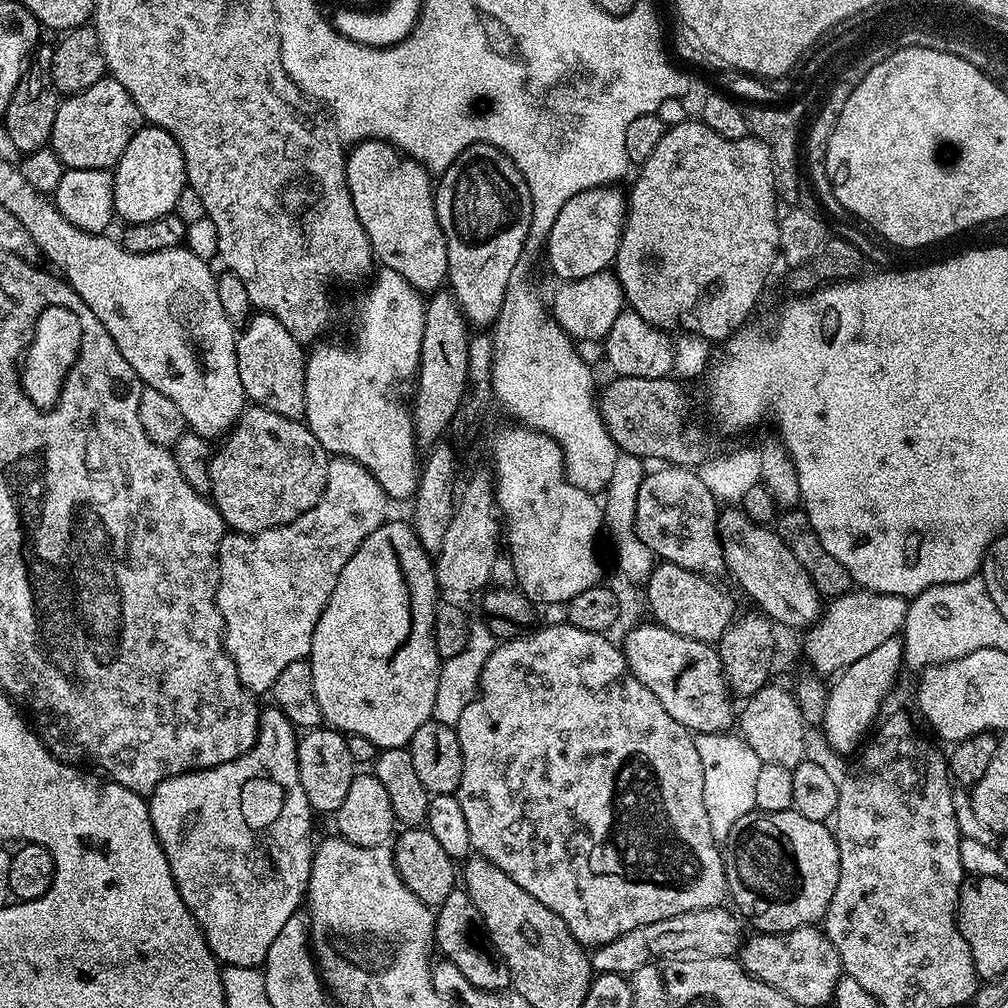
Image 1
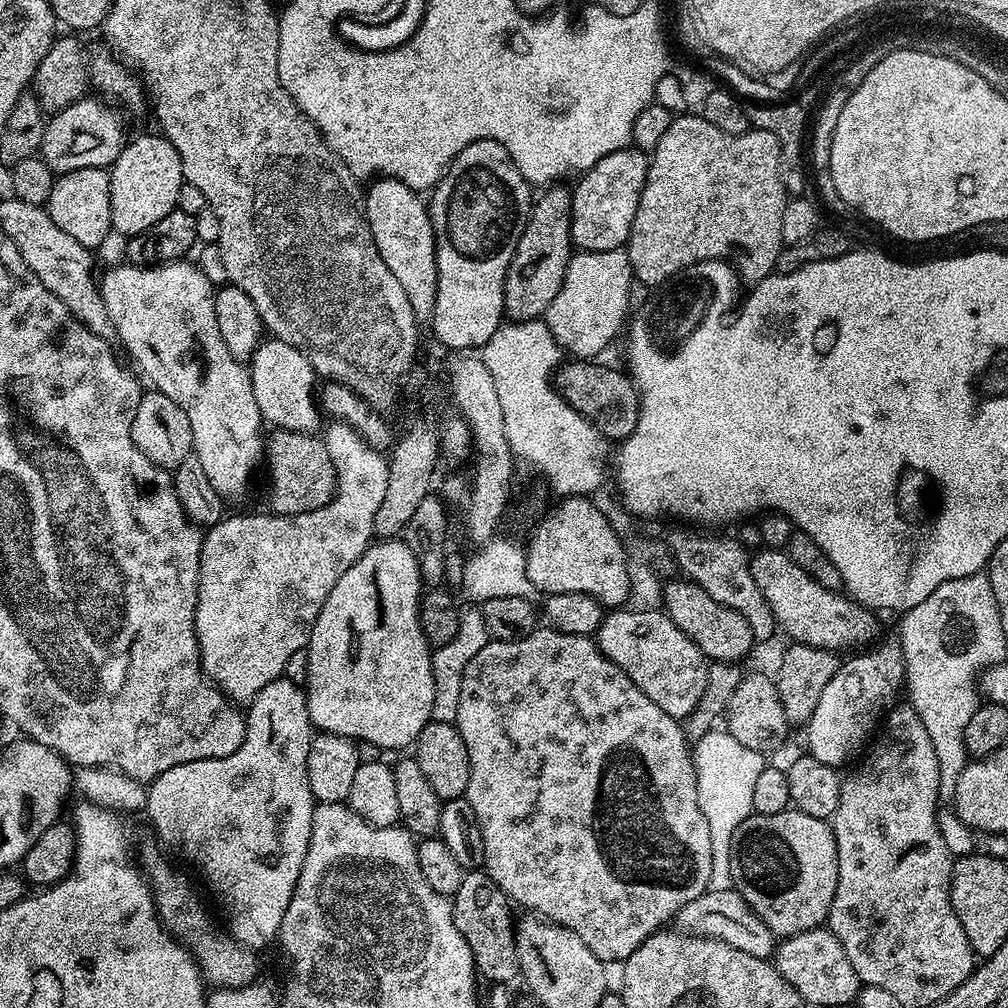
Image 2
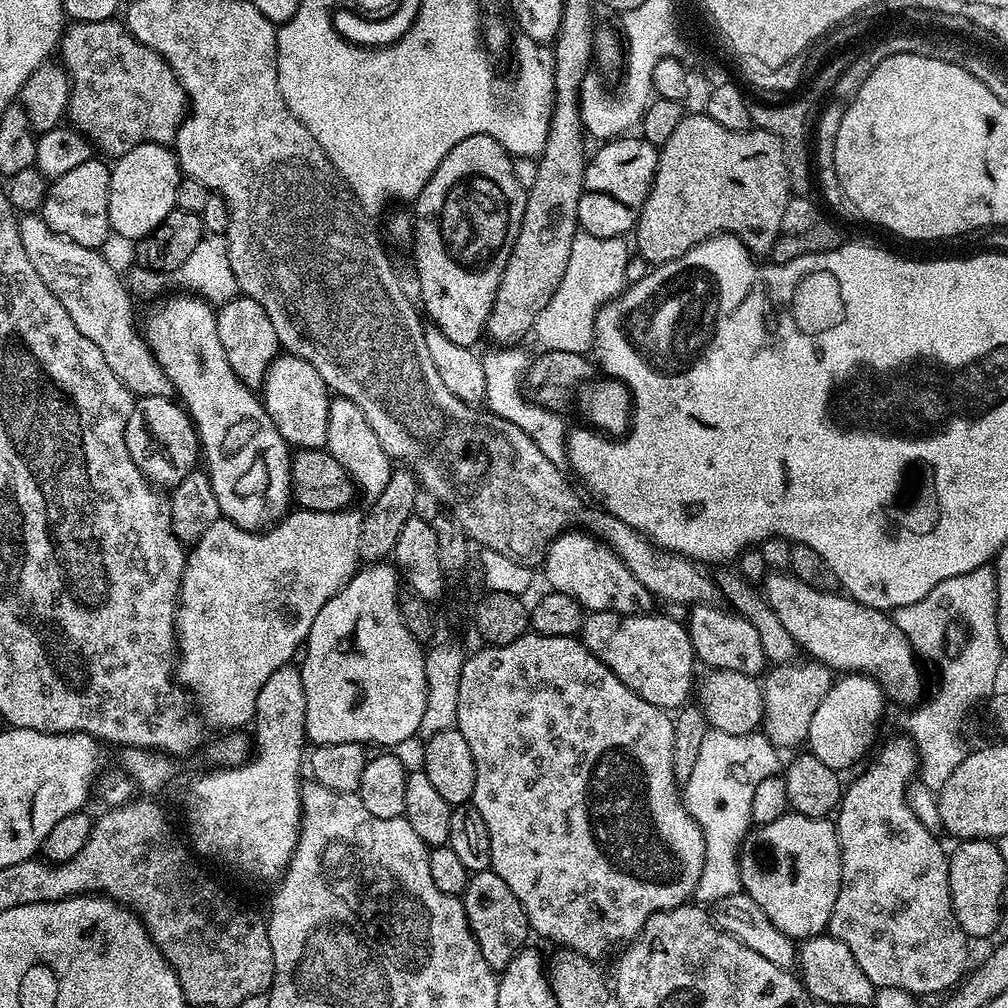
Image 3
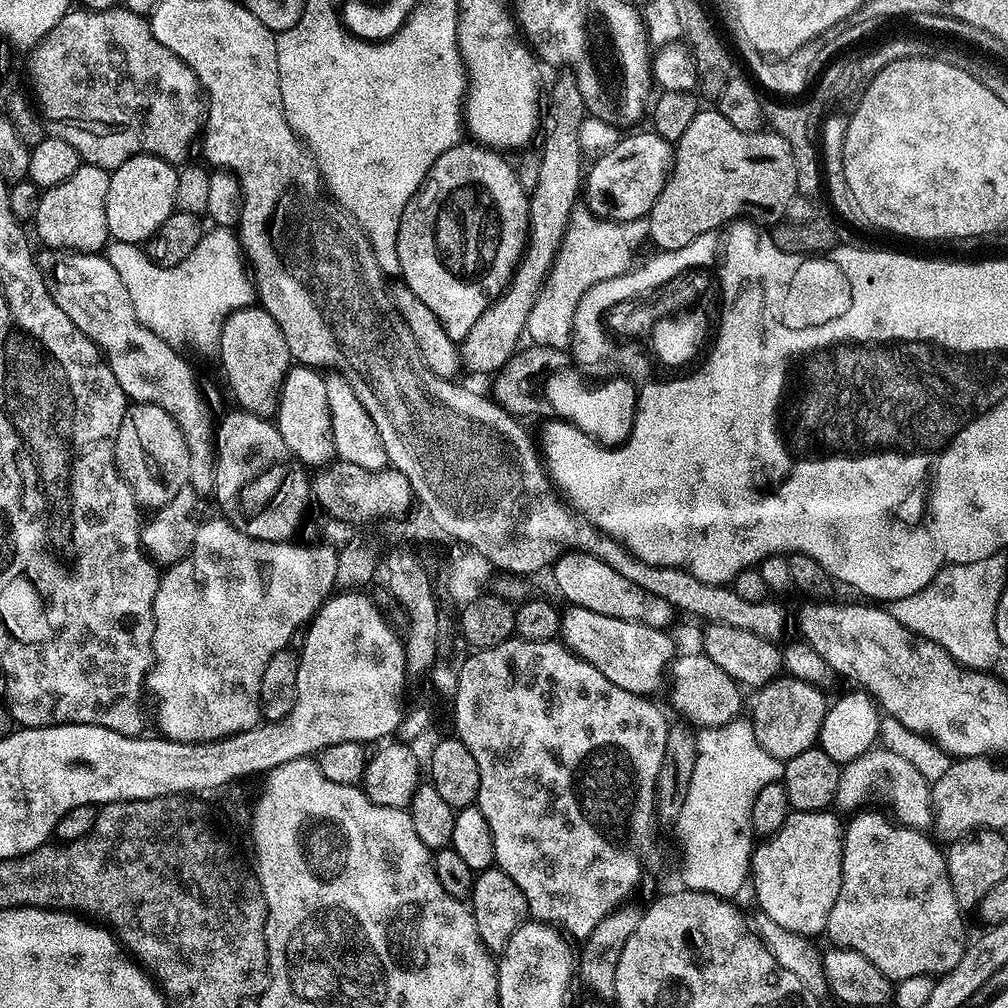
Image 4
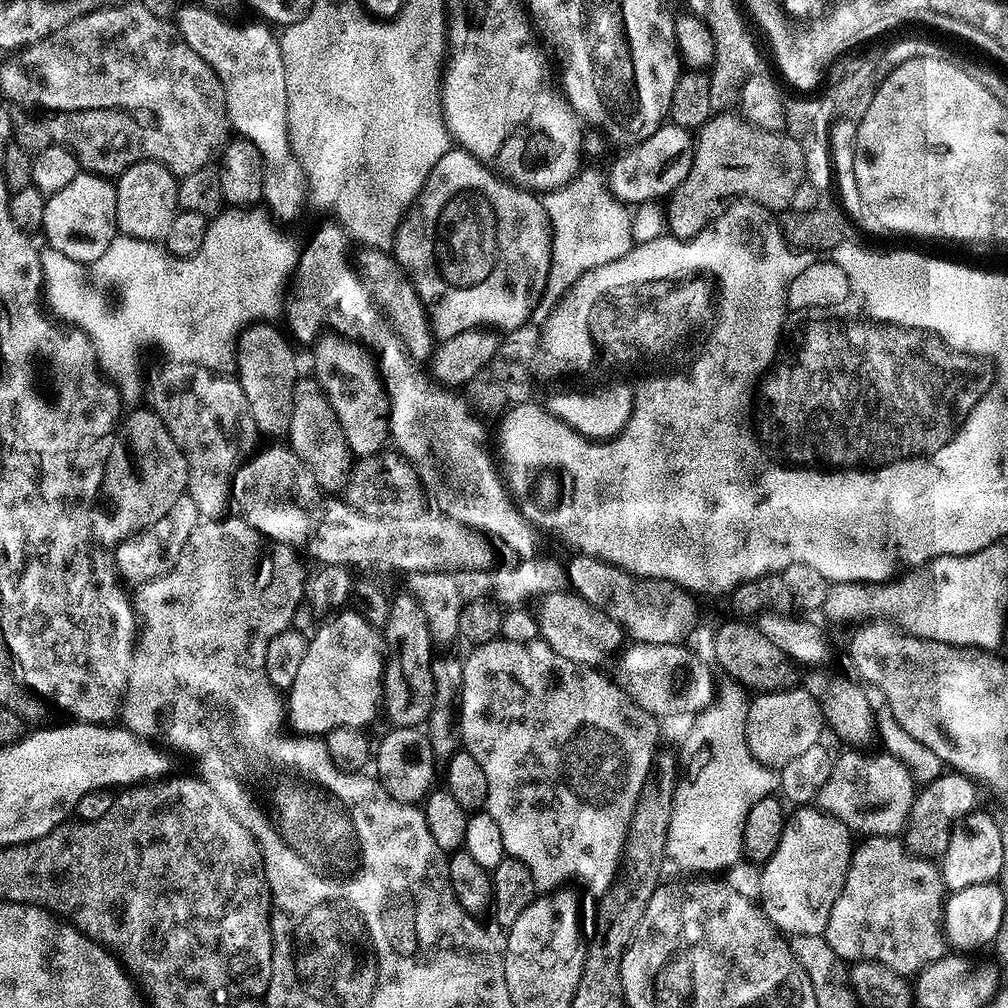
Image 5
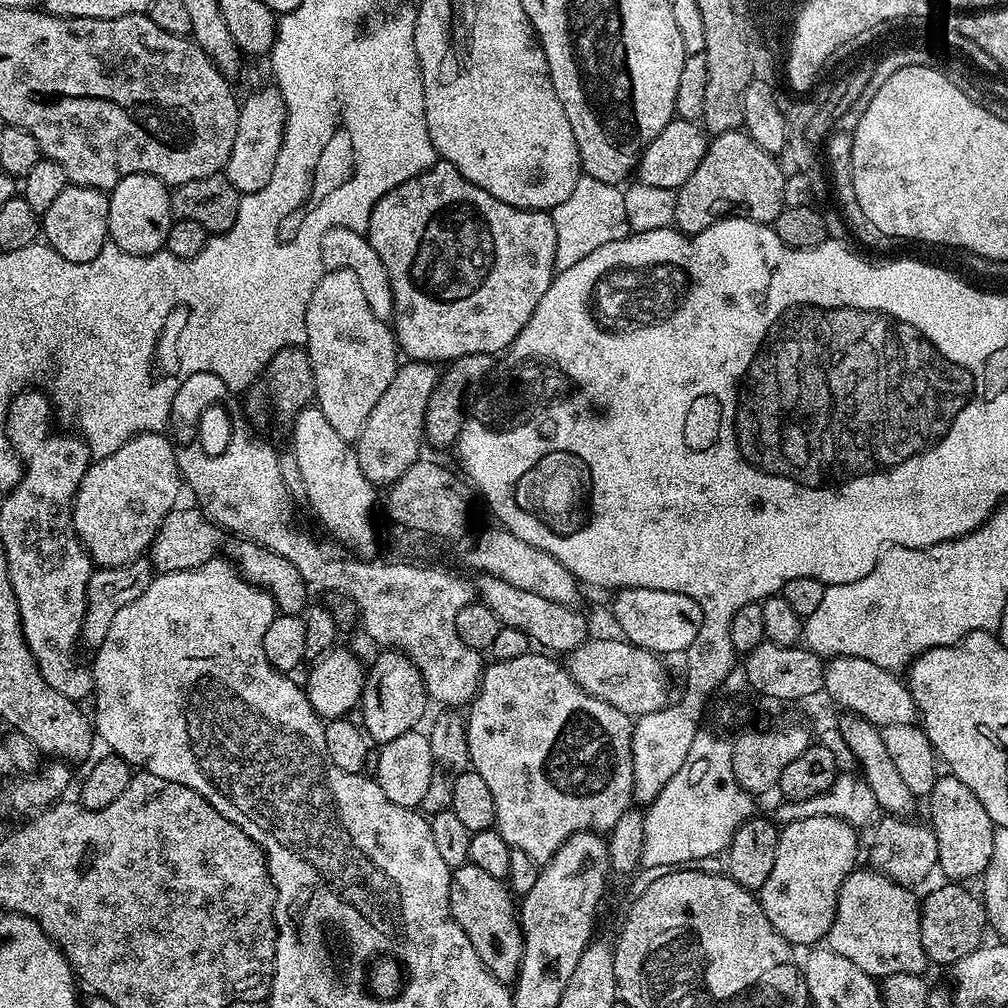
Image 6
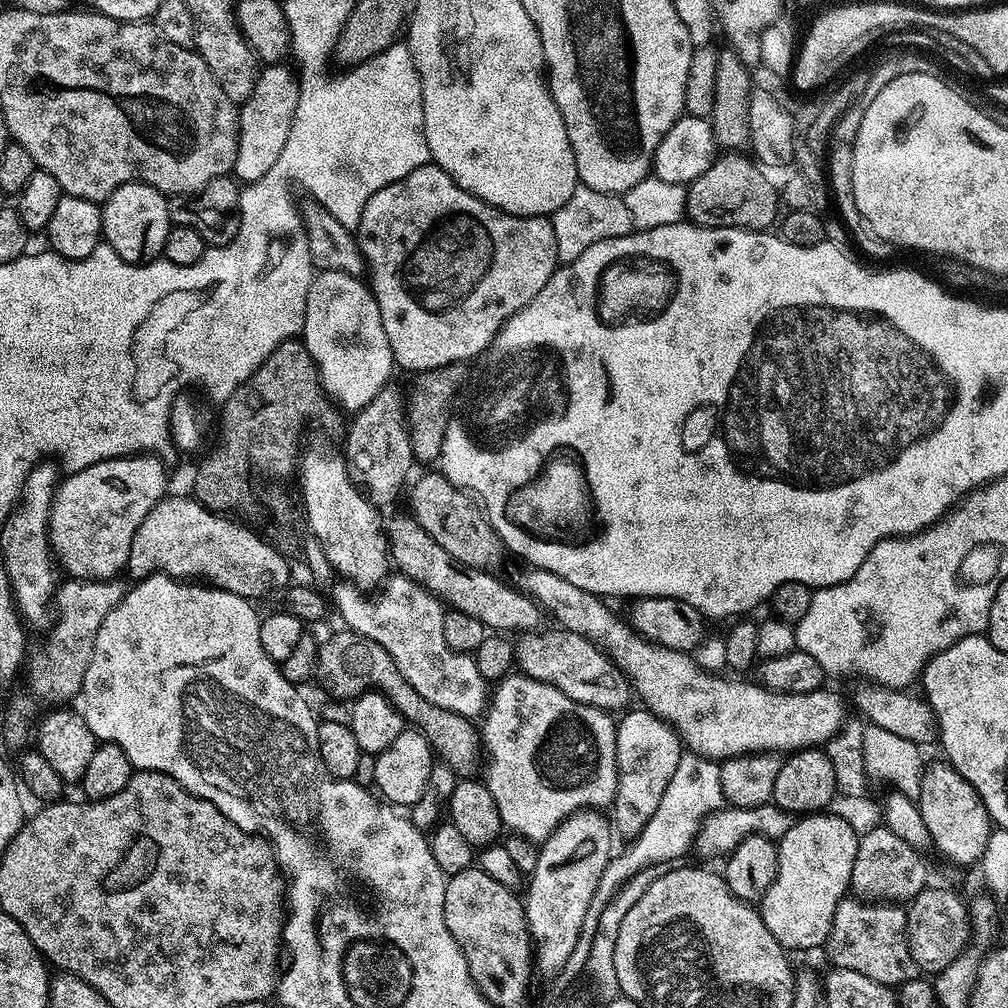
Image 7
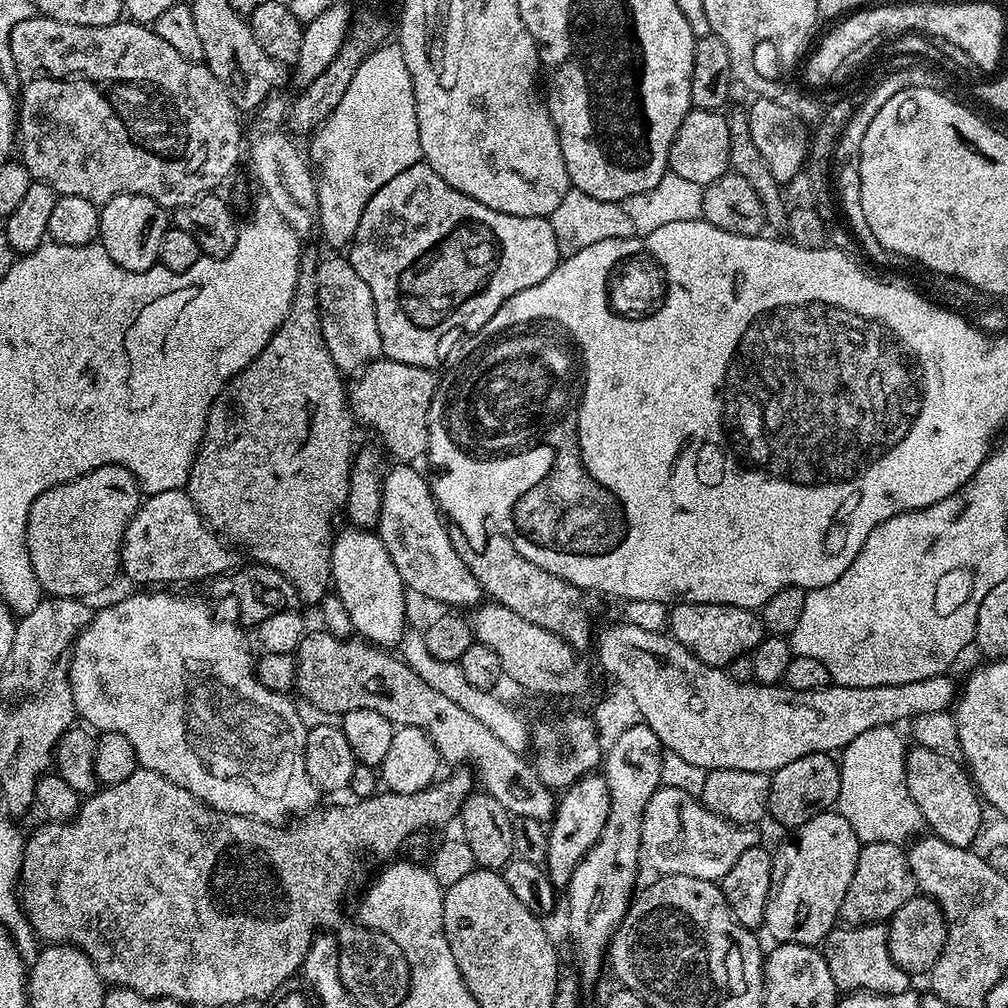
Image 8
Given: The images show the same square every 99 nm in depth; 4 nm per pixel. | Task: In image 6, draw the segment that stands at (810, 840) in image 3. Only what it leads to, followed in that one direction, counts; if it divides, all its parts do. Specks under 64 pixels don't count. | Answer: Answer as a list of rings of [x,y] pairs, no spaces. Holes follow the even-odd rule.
[[[802,818],[780,828],[774,870],[758,890],[766,918],[793,946],[816,946],[827,937],[834,922],[842,882],[857,867],[857,829],[838,818]]]

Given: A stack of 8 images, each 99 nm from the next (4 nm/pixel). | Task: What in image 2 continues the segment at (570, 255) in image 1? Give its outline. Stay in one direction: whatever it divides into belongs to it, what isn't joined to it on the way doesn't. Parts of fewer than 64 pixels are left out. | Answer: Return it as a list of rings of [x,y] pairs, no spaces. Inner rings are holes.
[[[635,146],[619,148],[579,177],[580,185],[572,192],[572,242],[577,249],[605,252],[618,247],[612,235],[627,233],[632,227],[648,177],[648,161],[649,157]]]

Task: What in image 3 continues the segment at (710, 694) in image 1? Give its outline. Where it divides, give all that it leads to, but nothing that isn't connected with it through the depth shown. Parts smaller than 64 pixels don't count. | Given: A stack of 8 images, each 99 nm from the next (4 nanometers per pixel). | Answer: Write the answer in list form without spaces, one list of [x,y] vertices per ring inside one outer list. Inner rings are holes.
[[[588,612],[578,633],[579,639],[602,663],[608,667],[638,698],[665,710],[679,710],[689,703],[688,695],[693,695],[692,667],[697,667],[696,653],[688,637],[687,627],[672,616],[657,614],[633,614],[624,616],[620,612]]]

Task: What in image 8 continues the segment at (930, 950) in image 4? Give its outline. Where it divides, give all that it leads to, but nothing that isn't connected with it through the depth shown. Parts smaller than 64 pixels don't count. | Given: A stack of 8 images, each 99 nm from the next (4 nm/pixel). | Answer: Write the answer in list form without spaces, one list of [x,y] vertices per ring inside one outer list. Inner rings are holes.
[[[883,923],[837,926],[822,942],[826,966],[830,966],[830,978],[834,978],[841,993],[877,992],[878,994],[902,994],[913,987],[913,977],[894,962],[888,949],[888,929]]]

